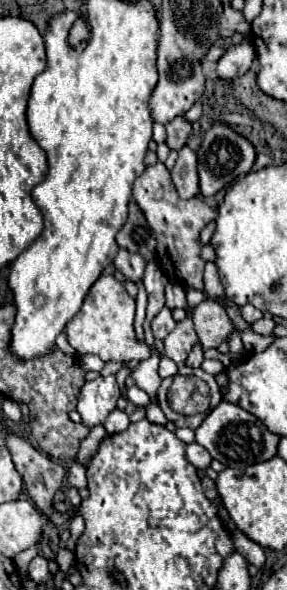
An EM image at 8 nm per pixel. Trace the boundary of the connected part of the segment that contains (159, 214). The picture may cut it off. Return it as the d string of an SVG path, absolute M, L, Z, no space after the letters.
M155 163L139 175L133 183L133 199L141 207L151 231L157 239L157 259L161 269L175 281L179 281L185 289L199 289L203 291L203 267L205 261L201 259L201 243L199 233L201 229L215 219L215 211L203 201L201 195L193 199L181 199L175 191L171 175L163 163Z

